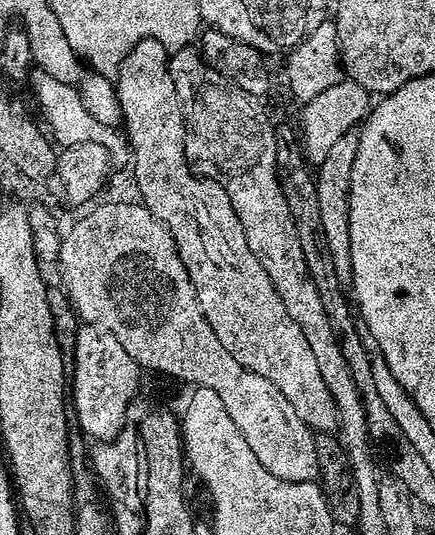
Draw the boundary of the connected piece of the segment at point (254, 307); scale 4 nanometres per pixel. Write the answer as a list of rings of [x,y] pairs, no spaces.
[[[142,39],[138,42],[124,57],[116,76],[116,86],[124,133],[130,145],[132,164],[134,163],[134,183],[138,186],[139,195],[137,198],[172,233],[174,244],[196,289],[200,309],[204,309],[204,315],[208,317],[216,337],[220,337],[224,349],[228,349],[228,353],[232,353],[236,361],[244,365],[244,369],[252,369],[252,373],[268,377],[268,381],[272,381],[272,385],[276,385],[276,389],[280,389],[280,393],[288,397],[292,409],[300,413],[300,421],[307,423],[311,431],[337,432],[340,427],[338,406],[328,385],[324,385],[324,377],[320,377],[320,365],[316,365],[316,356],[308,347],[308,340],[300,325],[296,325],[296,321],[284,307],[284,301],[280,301],[280,293],[276,293],[268,273],[264,273],[264,265],[260,265],[256,253],[248,249],[248,237],[244,237],[240,217],[236,217],[236,209],[232,209],[232,201],[225,187],[217,178],[201,179],[190,172],[188,132],[186,122],[182,119],[182,106],[178,100],[176,85],[172,85],[166,46],[155,39]]]

